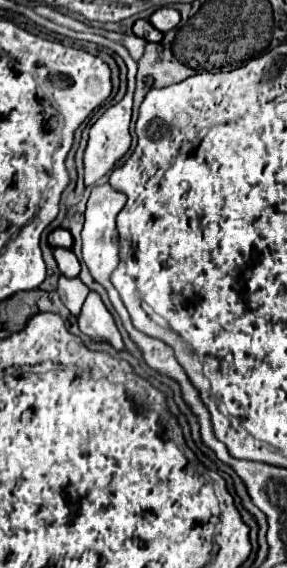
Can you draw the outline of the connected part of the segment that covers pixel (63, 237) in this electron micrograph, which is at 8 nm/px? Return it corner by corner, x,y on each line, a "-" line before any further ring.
55,227
55,229
49,233
49,243
51,243
53,247
71,249
73,237
71,237
71,233
69,233
65,227

